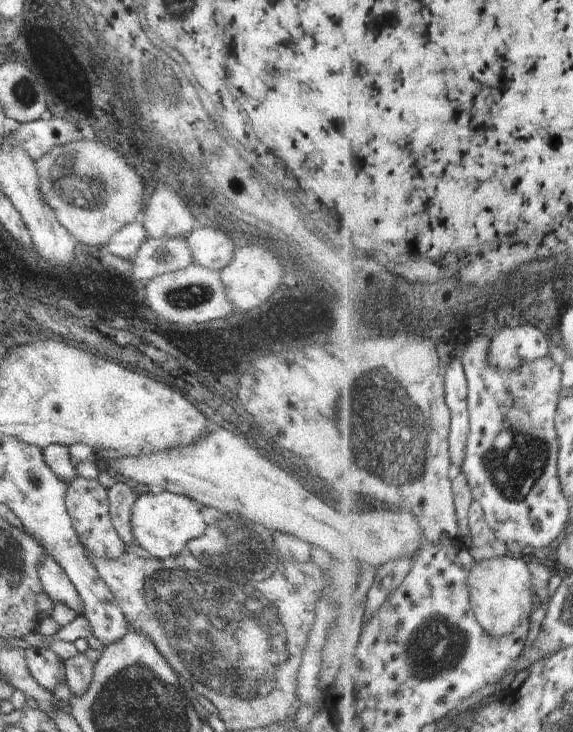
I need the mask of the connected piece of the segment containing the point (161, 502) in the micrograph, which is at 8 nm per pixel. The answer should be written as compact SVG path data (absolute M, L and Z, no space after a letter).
M160 492L160 494L145 493L138 495L132 506L131 525L135 542L143 546L154 559L169 559L177 557L188 548L189 541L198 539L205 534L208 522L204 519L203 507L186 496Z

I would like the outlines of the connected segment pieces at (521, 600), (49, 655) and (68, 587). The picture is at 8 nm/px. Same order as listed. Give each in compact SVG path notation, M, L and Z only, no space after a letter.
M506 556L478 561L476 568L472 570L471 586L476 617L492 637L506 637L515 631L522 620L530 620L536 611L534 576L528 564L520 558Z
M28 647L25 649L26 662L38 684L51 693L58 683L65 680L65 666L49 648Z
M47 554L43 564L39 566L38 576L43 590L54 603L65 604L78 616L82 616L84 605L78 591L62 567L50 555Z

